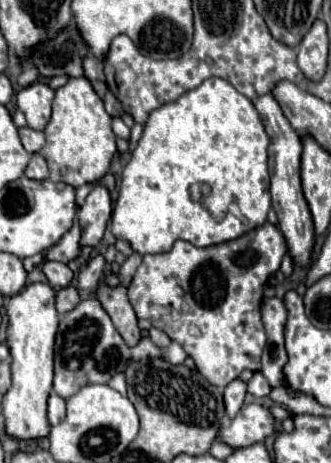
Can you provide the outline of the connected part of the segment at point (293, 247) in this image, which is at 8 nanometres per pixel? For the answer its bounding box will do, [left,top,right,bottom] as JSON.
[255,93,315,265]

